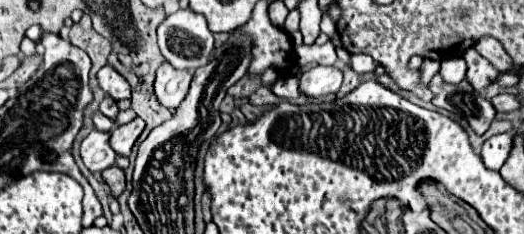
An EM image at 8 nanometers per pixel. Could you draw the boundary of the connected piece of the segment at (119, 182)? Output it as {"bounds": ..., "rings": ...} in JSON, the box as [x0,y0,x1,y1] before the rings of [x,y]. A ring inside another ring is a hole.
{"bounds":[102,165,126,197],"rings":[[[112,165],[110,169],[104,169],[104,171],[102,171],[102,179],[104,179],[106,185],[110,187],[112,197],[122,195],[122,191],[124,191],[124,187],[126,187],[126,177],[124,177],[124,171],[122,171],[120,167]]]}

